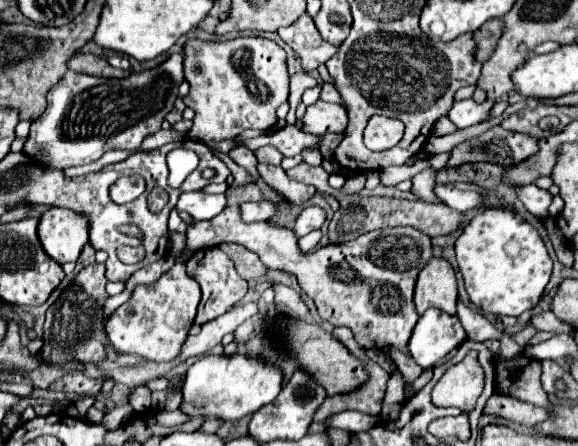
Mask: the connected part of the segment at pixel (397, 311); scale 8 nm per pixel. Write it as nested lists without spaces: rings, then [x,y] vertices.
[[[228,205],[220,215],[208,221],[197,221],[194,225],[188,225],[188,243],[186,249],[202,249],[202,247],[214,247],[216,243],[240,243],[254,251],[260,261],[270,269],[284,269],[296,275],[300,289],[316,303],[318,313],[324,321],[330,321],[332,325],[344,325],[352,329],[354,339],[358,345],[366,349],[382,349],[386,345],[394,345],[400,351],[406,353],[408,335],[412,335],[412,327],[416,325],[418,313],[412,301],[414,295],[414,283],[416,275],[420,273],[420,267],[428,263],[432,257],[432,243],[430,237],[422,231],[416,231],[414,227],[386,227],[380,231],[370,231],[368,235],[360,235],[360,239],[354,239],[352,243],[340,245],[340,247],[320,247],[314,253],[302,253],[296,241],[294,231],[282,227],[282,225],[270,225],[268,221],[256,221],[246,223],[240,217],[238,205]]]

